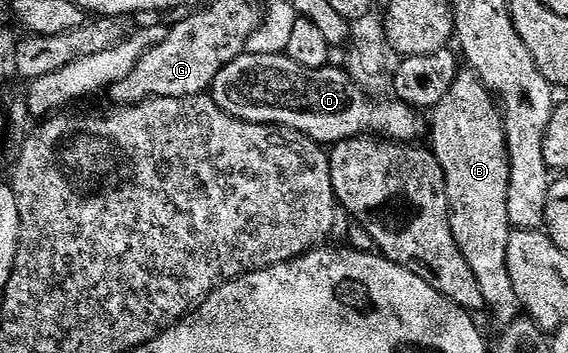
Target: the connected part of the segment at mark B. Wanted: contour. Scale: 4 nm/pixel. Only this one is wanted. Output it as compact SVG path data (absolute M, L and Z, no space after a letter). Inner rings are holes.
M465 69L458 74L447 97L432 108L431 115L431 150L443 169L455 245L459 245L459 253L463 253L467 265L471 265L471 273L475 273L475 281L479 281L487 311L498 319L498 324L511 323L522 314L523 308L507 269L511 230L507 217L509 154L500 106L481 84L477 73Z

